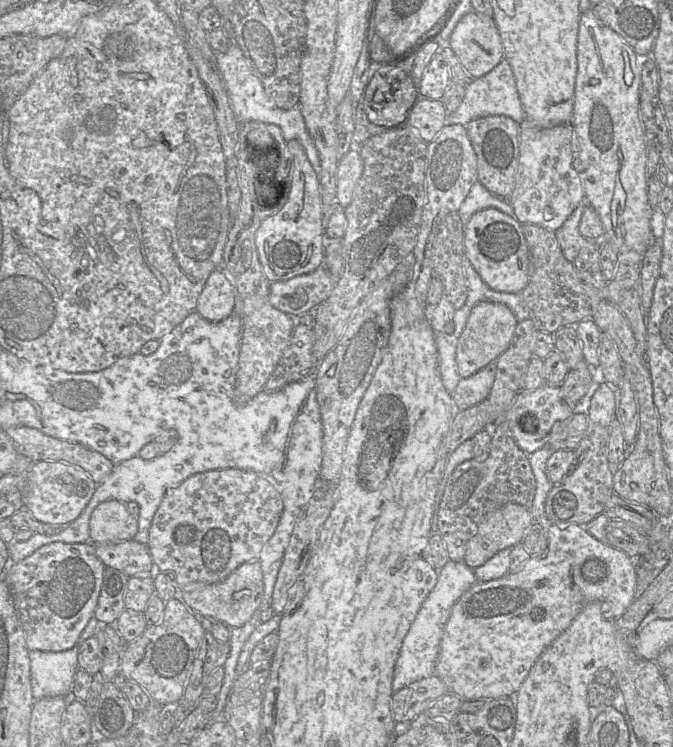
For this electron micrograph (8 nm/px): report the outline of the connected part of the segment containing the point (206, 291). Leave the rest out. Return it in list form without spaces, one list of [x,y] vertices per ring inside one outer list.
[[[222,269],[208,277],[196,304],[196,312],[210,322],[219,322],[234,313],[236,290]]]

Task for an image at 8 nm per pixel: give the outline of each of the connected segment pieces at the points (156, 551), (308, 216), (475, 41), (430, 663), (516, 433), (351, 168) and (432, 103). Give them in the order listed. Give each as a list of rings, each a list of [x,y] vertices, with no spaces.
[[[228,468],[194,474],[167,491],[153,517],[147,547],[155,572],[167,574],[179,590],[192,582],[220,582],[243,563],[258,560],[262,547],[278,525],[282,511],[280,493],[253,472]]]
[[[297,140],[286,143],[290,155],[290,191],[282,209],[266,218],[255,235],[260,263],[267,279],[272,282],[286,281],[308,274],[325,260],[325,228],[322,224],[322,202],[319,175],[308,160],[303,146]]]
[[[475,11],[457,23],[448,46],[472,79],[484,76],[504,59],[501,38],[493,18]]]
[[[449,560],[438,571],[438,581],[424,600],[403,642],[394,667],[393,693],[424,678],[435,676],[440,643],[451,610],[460,597],[478,582],[474,570],[464,561]]]
[[[543,385],[535,390],[521,390],[510,407],[495,421],[494,425],[506,423],[516,444],[526,453],[532,453],[547,445],[552,426],[573,414],[572,409],[560,396],[559,387]]]
[[[353,147],[339,160],[337,168],[337,203],[345,209],[352,201],[354,190],[363,172],[359,147]]]
[[[418,99],[406,122],[426,142],[431,142],[446,124],[447,113],[442,100]]]

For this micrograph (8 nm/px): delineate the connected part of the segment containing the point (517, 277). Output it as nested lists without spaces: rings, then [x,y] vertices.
[[[495,208],[473,214],[463,228],[464,254],[482,281],[492,290],[521,293],[529,283],[529,259],[522,224]]]

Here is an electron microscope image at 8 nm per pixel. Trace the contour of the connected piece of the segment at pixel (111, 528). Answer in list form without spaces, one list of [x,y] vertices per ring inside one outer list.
[[[115,499],[107,500],[92,512],[89,531],[89,542],[93,544],[130,540],[138,531],[138,517],[130,514],[126,503]]]

